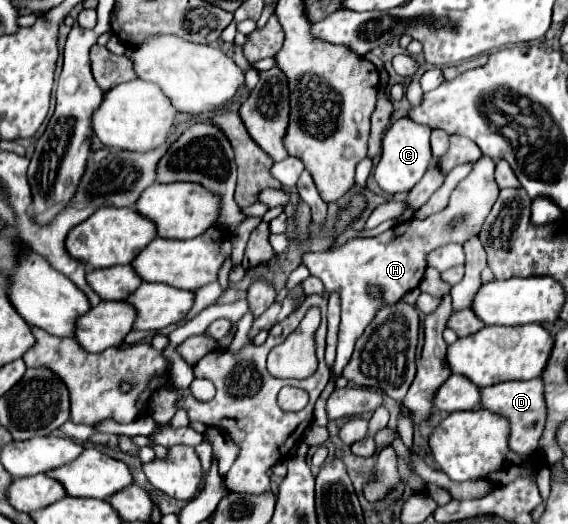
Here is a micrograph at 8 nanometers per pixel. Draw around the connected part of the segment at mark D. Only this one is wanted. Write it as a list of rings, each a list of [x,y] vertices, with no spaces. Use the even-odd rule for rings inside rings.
[[[513,380],[495,384],[491,388],[481,388],[481,408],[505,416],[509,420],[509,448],[521,456],[535,456],[537,442],[543,432],[547,408],[543,404],[543,382],[535,380]]]

